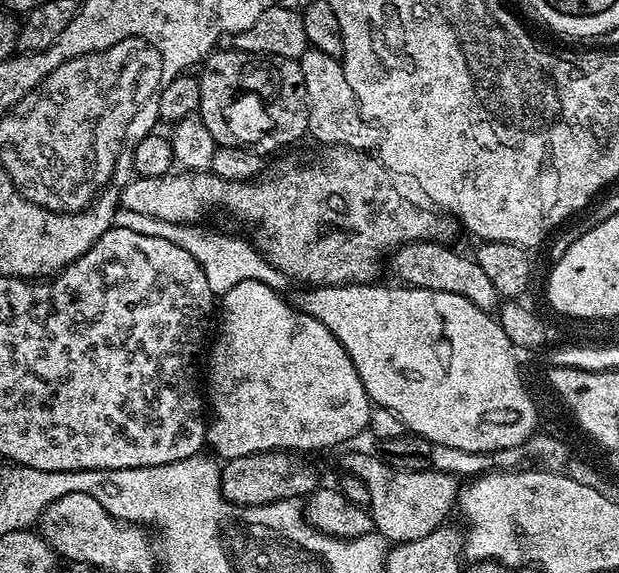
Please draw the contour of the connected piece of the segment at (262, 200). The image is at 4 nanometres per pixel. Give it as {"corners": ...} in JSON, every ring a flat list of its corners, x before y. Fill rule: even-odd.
{"corners":[[333,146,322,151,324,154,320,156,316,162,311,162,308,166,291,166,288,170,283,170,280,174,275,174,272,178,266,176,260,177,258,180,250,182,230,182,221,176,210,173,206,170,188,170,186,172,172,172,165,176,149,176,141,178,138,176,132,177,130,180,124,181,123,191,119,193,120,207,129,212,137,212,141,216,153,216,157,220,165,220,166,222,178,222,180,224,195,224,200,220,206,210,211,210,216,206,219,210,224,210,227,214,232,214,235,218,240,218,243,222,248,222,251,226,256,226,263,235,257,241,258,249,269,260,269,264,273,264,273,268,277,268,283,274,286,274,288,279,299,282,307,282,311,286,350,286,352,284,371,284,376,281,375,278,379,274,379,261,384,258,388,252,394,252,400,246,409,244,410,242,429,242,432,240,451,240,457,231,457,226,450,217,444,216,442,213,436,212,434,209,426,208,422,210,419,206,414,206,397,187,394,186,393,175,378,157,372,156,370,153,362,150,350,150,348,146]]}

